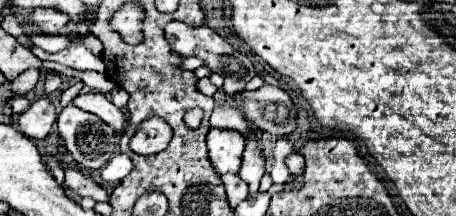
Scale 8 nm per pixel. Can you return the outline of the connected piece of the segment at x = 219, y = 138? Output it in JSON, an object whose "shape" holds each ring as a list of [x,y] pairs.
{"shape":[[[210,129],[210,133],[206,135],[206,143],[210,163],[218,175],[240,171],[246,139],[238,131]]]}

